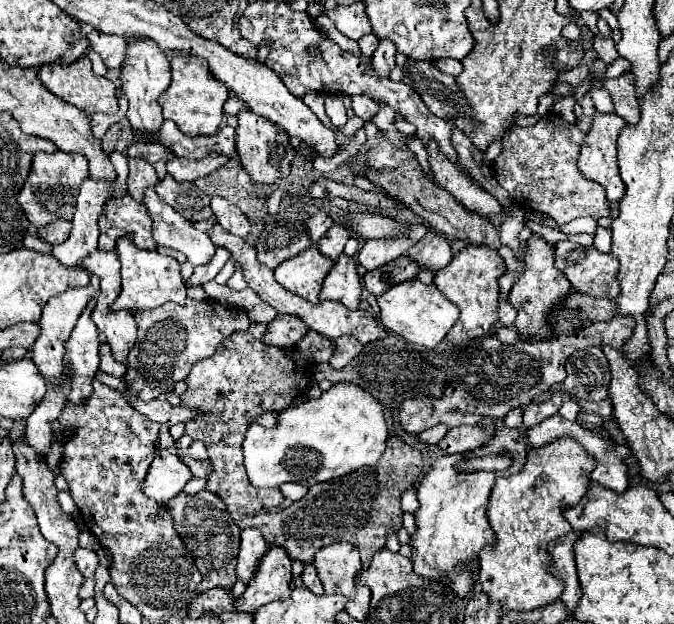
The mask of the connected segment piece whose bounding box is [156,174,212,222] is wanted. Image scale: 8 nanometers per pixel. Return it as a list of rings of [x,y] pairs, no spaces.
[[[166,174],[158,184],[156,192],[166,204],[170,204],[178,214],[186,220],[208,220],[212,216],[210,196],[204,194],[194,182],[176,182],[170,174]]]

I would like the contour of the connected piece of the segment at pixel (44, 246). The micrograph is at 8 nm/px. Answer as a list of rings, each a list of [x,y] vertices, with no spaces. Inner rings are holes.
[[[26,234],[23,239],[23,245],[27,248],[36,250],[43,254],[52,254],[52,246],[42,241],[40,238]]]

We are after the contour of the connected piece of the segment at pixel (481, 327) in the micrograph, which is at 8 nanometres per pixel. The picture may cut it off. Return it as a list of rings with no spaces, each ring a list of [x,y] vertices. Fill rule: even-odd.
[[[468,244],[454,254],[450,264],[434,276],[434,286],[460,308],[460,318],[448,332],[448,340],[456,346],[466,346],[474,338],[482,338],[498,322],[498,278],[506,272],[500,254],[488,246]]]

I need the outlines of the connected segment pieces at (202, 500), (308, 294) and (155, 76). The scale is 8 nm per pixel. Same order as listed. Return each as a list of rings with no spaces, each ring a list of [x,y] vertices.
[[[202,490],[194,496],[190,494],[178,494],[174,500],[166,504],[168,512],[172,514],[174,528],[182,542],[186,544],[188,550],[192,550],[192,558],[202,574],[202,582],[196,588],[196,594],[202,594],[210,588],[232,588],[236,584],[236,556],[238,556],[238,546],[240,546],[240,528],[228,518],[226,506],[222,500],[208,492]]]
[[[310,246],[294,258],[288,258],[282,266],[274,270],[274,278],[292,294],[306,298],[312,304],[318,304],[318,294],[326,274],[332,270],[334,260],[320,254],[318,246]]]
[[[138,40],[138,44],[128,44],[126,60],[122,66],[122,92],[128,98],[128,120],[132,130],[142,136],[154,136],[162,126],[162,110],[158,104],[158,96],[170,86],[170,62],[164,52],[150,44],[148,40]]]

